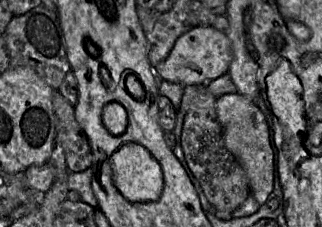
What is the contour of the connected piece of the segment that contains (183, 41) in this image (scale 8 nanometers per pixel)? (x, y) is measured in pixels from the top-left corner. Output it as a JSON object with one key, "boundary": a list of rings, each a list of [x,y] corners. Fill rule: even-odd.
{"boundary":[[[195,26],[176,40],[167,58],[154,68],[154,72],[162,80],[183,86],[202,85],[228,72],[232,54],[231,42],[225,32],[213,26]]]}

